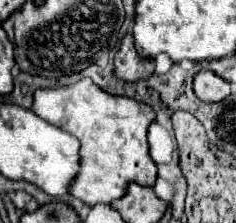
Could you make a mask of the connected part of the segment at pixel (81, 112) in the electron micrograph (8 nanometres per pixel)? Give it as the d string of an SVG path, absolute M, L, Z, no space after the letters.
M81 78L79 82L71 86L57 86L57 88L37 88L33 92L33 112L47 120L49 124L77 136L81 142L79 148L79 172L73 178L69 186L69 194L73 198L79 198L81 202L95 206L95 204L111 204L113 200L121 198L125 194L125 188L129 182L137 182L141 186L153 186L157 178L157 168L155 162L149 156L149 146L147 146L147 128L155 120L155 112L133 98L127 96L113 96L105 90L101 90L91 78Z

